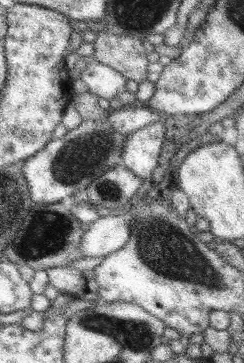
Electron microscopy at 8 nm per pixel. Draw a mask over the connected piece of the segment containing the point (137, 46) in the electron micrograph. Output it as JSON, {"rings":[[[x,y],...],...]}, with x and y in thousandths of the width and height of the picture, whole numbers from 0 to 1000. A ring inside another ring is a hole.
{"rings":[[[406,88],[381,116],[381,165],[488,198],[516,220],[586,226],[598,209],[602,149],[578,110],[541,99],[471,99]]]}

